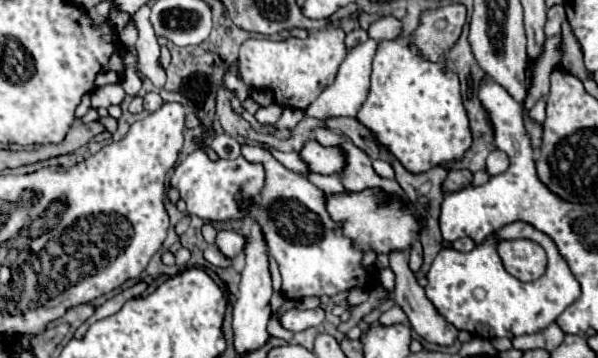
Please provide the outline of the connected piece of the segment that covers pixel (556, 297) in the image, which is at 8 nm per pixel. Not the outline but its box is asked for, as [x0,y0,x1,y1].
[426,221,580,339]

